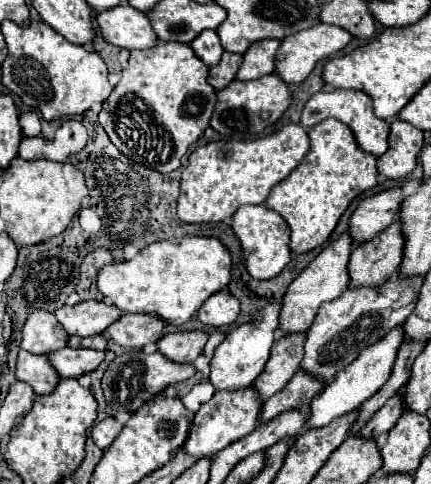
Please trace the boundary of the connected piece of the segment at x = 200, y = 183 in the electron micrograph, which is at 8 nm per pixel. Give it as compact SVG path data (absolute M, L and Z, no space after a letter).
M287 123L275 133L253 141L213 141L197 147L181 175L179 219L185 223L219 223L231 219L241 205L265 203L273 185L283 181L307 151L309 137L299 123Z

